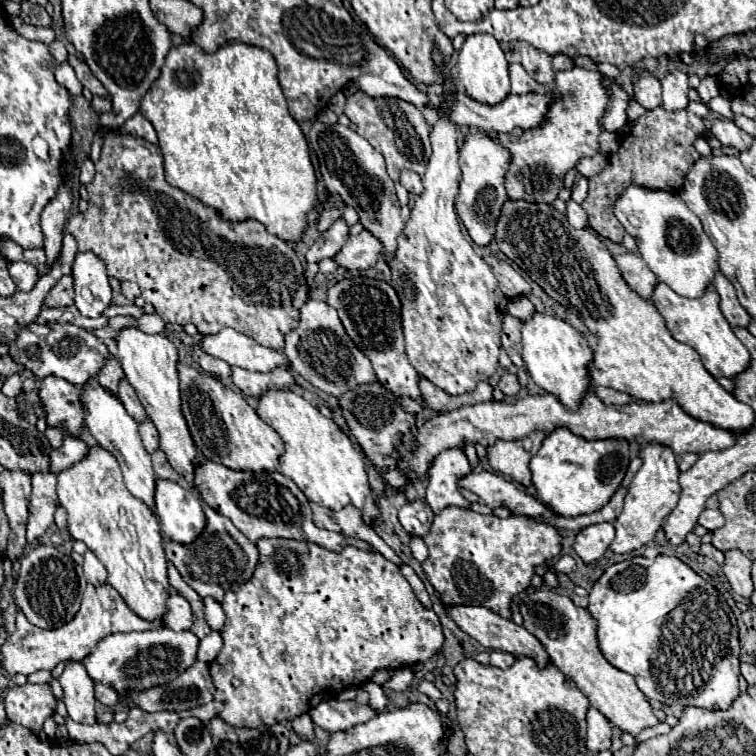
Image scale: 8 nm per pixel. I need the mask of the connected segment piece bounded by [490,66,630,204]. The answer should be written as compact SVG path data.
M570 68L564 72L556 72L554 80L554 104L546 116L546 124L540 128L526 130L522 136L494 132L490 134L494 140L500 140L504 148L508 148L512 160L508 164L508 176L504 180L506 194L510 200L528 200L538 204L554 204L558 192L562 188L564 174L578 164L584 156L594 156L598 152L598 134L600 130L618 132L626 124L626 106L630 96L618 86L612 86L612 98L600 84L598 70L586 68Z

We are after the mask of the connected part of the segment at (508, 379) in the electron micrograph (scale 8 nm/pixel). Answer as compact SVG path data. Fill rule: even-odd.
M504 372L502 378L500 378L500 390L506 394L506 396L516 396L520 392L520 384L518 384L518 378L516 374L510 374L510 372Z

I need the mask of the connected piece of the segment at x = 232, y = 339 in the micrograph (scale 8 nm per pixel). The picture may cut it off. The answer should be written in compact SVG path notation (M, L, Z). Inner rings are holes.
M222 328L218 334L204 336L200 340L200 348L204 348L204 352L210 356L228 362L230 366L256 372L270 372L288 364L288 358L282 352L264 348L234 328Z

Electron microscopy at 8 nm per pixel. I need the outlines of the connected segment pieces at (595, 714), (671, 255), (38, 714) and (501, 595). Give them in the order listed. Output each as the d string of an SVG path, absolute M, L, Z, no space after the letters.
M596 708L588 710L588 738L586 738L586 748L590 752L602 752L610 750L610 738L612 738L612 728L608 718L598 712Z
M630 186L616 200L616 218L636 240L644 262L656 274L658 282L668 284L676 294L686 298L700 298L706 292L712 276L718 272L716 248L704 234L698 216L678 194Z
M28 682L24 686L12 686L4 694L2 704L8 720L24 724L32 732L42 732L44 720L56 710L56 700L48 684Z
M444 508L434 518L430 532L424 536L424 542L430 554L422 562L422 570L426 572L444 606L484 606L502 618L512 618L512 598L530 586L536 566L554 560L562 550L560 534L550 524L538 524L526 516L516 514L502 520L494 514L482 516L464 508Z

